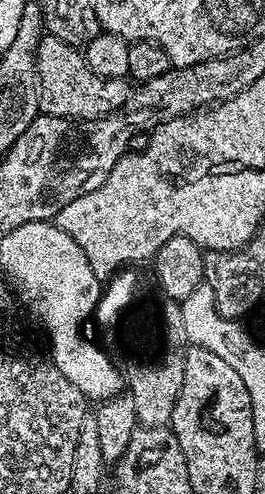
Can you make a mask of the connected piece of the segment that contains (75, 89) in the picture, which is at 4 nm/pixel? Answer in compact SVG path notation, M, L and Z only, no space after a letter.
M42 34L37 43L35 58L37 106L42 115L54 115L64 119L102 119L104 115L120 112L129 102L131 87L124 78L104 79L101 75L91 73L85 63L84 54L78 48L59 41L59 37Z

